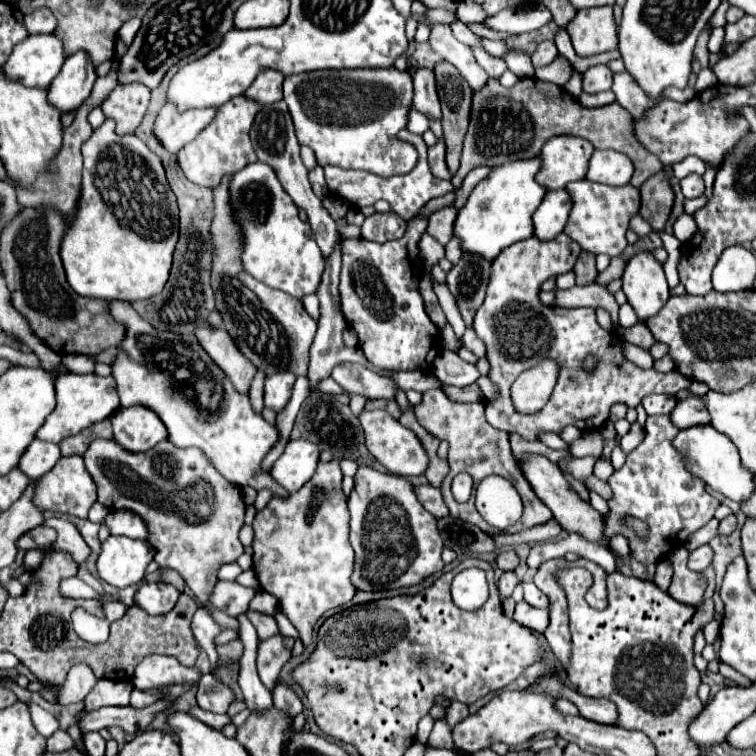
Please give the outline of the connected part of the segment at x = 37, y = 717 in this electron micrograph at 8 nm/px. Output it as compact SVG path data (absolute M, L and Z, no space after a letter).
M30 702L30 714L32 714L32 722L36 726L36 730L42 734L42 736L52 736L56 730L58 730L58 720L46 712L44 708L40 708L38 704L32 704Z

